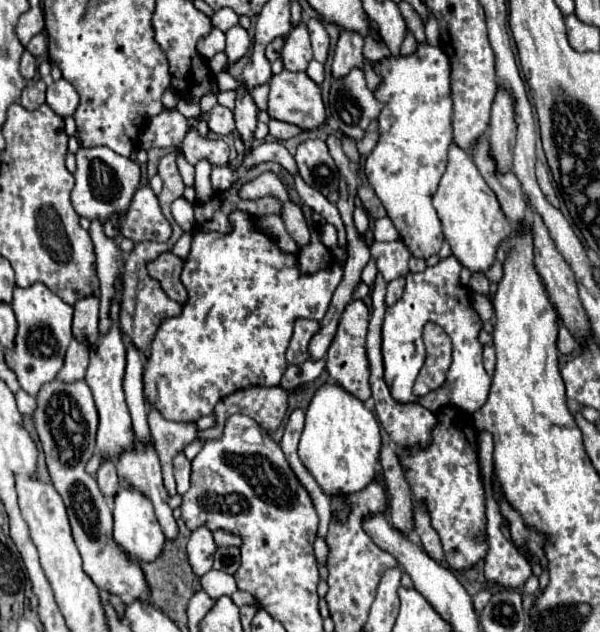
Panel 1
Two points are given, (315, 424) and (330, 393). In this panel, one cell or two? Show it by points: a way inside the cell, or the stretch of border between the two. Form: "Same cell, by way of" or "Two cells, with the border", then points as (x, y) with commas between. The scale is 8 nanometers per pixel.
Same cell, by way of (325, 410)

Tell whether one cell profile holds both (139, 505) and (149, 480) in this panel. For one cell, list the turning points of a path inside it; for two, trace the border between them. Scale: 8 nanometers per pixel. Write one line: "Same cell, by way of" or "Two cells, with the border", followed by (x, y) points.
Two cells, with the border (122, 486), (135, 488), (138, 492), (144, 493), (144, 496), (148, 497), (167, 541)

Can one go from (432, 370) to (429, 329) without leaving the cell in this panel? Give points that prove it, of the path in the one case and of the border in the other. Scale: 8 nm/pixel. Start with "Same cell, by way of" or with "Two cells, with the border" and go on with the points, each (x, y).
Same cell, by way of (430, 349)

